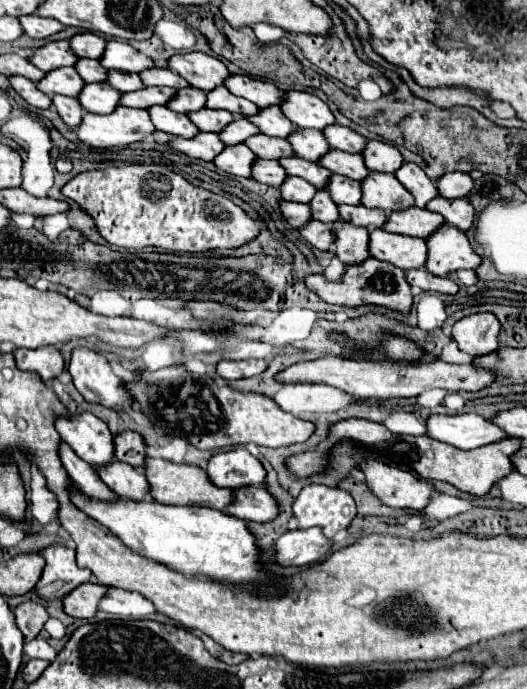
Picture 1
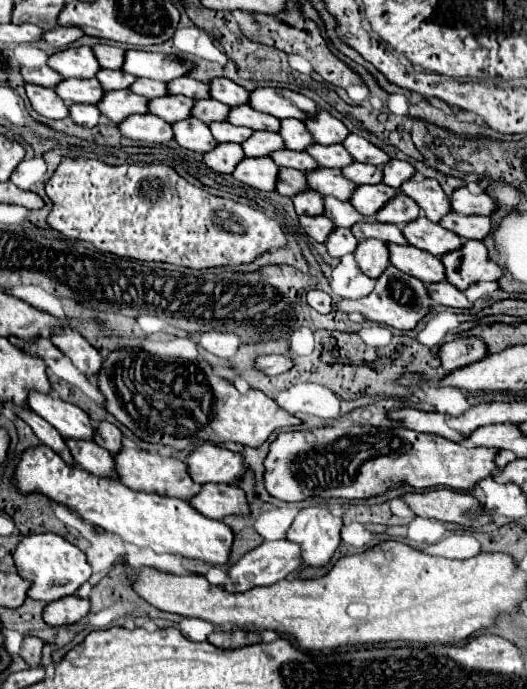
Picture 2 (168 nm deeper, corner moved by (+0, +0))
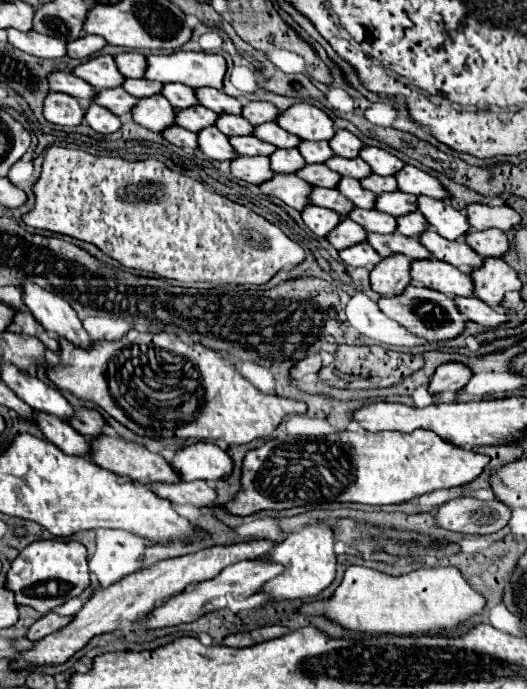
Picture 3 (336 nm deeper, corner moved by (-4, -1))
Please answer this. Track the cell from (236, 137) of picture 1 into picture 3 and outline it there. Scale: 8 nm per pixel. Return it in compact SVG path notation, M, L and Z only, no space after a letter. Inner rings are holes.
M278 148L270 156L270 168L272 172L296 172L300 166L304 166L304 158L300 158L300 152L296 148Z

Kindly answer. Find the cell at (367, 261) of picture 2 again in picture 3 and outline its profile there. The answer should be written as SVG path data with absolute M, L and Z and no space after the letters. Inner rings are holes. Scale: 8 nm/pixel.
M390 254L388 258L382 258L374 270L370 272L370 286L382 296L400 294L404 286L410 284L408 274L408 256L404 254Z

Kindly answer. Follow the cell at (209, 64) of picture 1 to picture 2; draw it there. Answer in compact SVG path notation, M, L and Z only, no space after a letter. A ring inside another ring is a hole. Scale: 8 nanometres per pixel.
M214 79L210 83L210 95L228 107L250 103L250 93L230 79Z

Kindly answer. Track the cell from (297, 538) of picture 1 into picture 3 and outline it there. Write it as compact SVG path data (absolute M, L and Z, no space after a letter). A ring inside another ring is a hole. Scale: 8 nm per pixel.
M268 558L242 560L238 564L232 564L224 572L220 572L220 576L200 582L196 588L188 588L176 596L172 596L166 604L148 612L148 628L162 628L162 626L174 626L174 624L182 624L182 622L192 622L210 610L224 608L228 604L228 600L232 600L232 598L244 600L244 598L256 594L266 582L276 578L280 574L280 570L284 570L284 566L278 562L272 562Z

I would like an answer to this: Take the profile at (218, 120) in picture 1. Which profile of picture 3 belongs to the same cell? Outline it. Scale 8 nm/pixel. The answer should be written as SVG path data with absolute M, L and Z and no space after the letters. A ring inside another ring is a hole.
M232 136L228 140L230 140L232 148L242 156L258 156L258 154L270 156L272 150L276 150L276 146L272 146L260 138L254 138L254 136Z

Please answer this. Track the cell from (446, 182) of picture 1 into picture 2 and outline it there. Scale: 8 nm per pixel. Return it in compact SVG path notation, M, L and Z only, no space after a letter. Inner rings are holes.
M460 187L454 191L454 195L450 197L450 205L460 215L486 215L486 217L490 217L498 209L498 205L496 205L496 201L492 201L492 197L488 197L486 193L474 195L466 187Z

